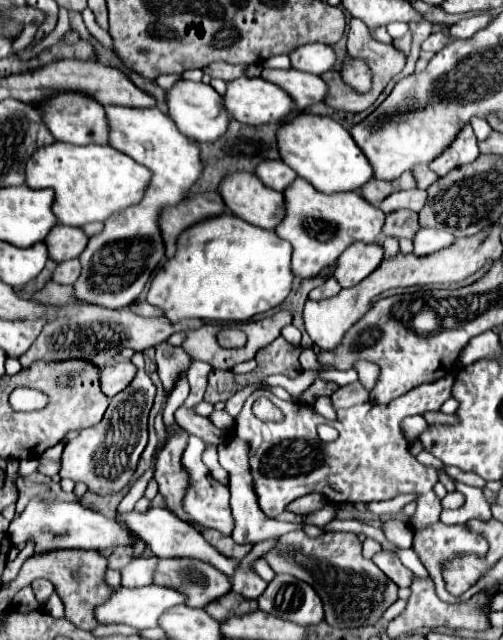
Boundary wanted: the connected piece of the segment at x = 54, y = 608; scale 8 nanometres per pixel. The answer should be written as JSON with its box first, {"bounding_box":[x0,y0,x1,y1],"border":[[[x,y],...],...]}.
{"bounding_box":[45,592,63,618],"border":[[[53,592],[53,596],[49,598],[45,610],[47,610],[47,614],[51,614],[53,618],[63,618],[63,604],[59,602],[59,596],[57,596],[55,592]]]}

